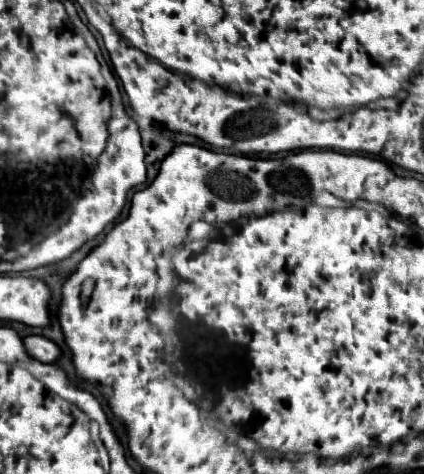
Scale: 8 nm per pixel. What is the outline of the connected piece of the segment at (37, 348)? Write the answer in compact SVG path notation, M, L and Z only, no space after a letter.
M29 335L25 337L25 347L31 357L35 357L41 363L55 363L61 357L61 347L49 341L47 337L41 335Z

